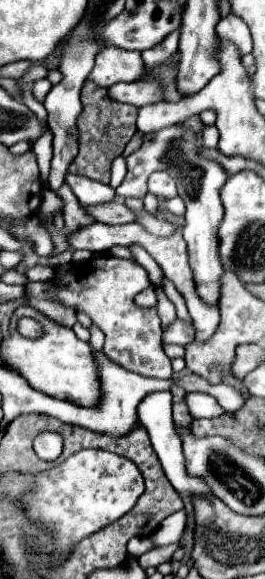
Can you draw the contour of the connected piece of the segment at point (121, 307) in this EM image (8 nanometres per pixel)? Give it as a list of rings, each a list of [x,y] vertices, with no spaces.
[[[96,257],[82,263],[72,263],[72,269],[54,283],[56,295],[64,305],[76,311],[84,311],[102,329],[102,333],[106,335],[106,357],[112,357],[114,363],[144,377],[172,377],[170,359],[162,351],[162,329],[158,309],[140,309],[134,303],[134,297],[150,285],[148,273],[142,265],[118,257]]]

